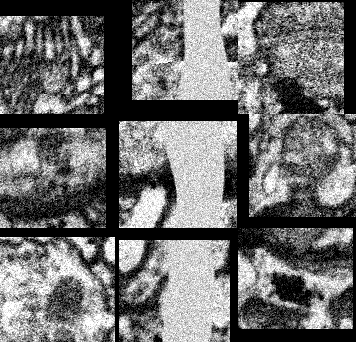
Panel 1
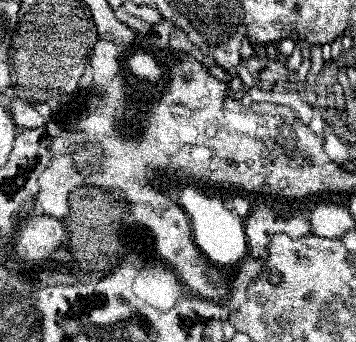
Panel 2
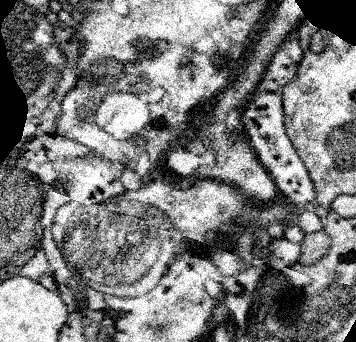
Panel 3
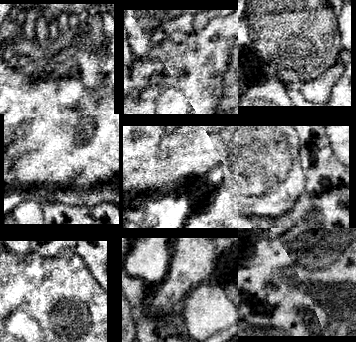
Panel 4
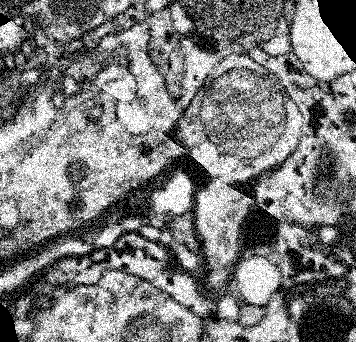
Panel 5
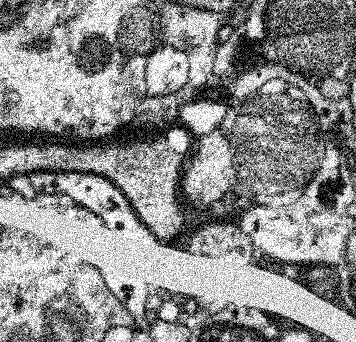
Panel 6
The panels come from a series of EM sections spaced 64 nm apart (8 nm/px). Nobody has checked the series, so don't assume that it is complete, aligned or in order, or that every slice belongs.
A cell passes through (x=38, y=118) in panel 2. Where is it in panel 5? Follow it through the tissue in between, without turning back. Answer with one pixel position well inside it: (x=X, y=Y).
(x=280, y=44)

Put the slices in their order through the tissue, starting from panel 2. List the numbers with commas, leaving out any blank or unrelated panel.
2, 1, 4, 5, 3, 6

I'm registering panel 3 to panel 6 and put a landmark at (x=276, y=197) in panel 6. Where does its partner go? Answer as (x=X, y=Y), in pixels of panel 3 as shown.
(x=155, y=269)

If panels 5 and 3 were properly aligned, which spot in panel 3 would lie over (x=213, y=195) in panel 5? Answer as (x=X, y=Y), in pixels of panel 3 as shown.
(x=199, y=198)

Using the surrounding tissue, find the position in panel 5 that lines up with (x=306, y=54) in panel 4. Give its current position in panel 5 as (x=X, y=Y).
(x=255, y=16)

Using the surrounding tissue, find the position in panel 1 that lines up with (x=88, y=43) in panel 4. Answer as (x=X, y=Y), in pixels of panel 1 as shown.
(x=51, y=40)

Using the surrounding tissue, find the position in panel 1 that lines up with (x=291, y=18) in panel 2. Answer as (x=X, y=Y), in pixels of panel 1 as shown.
(x=31, y=33)

